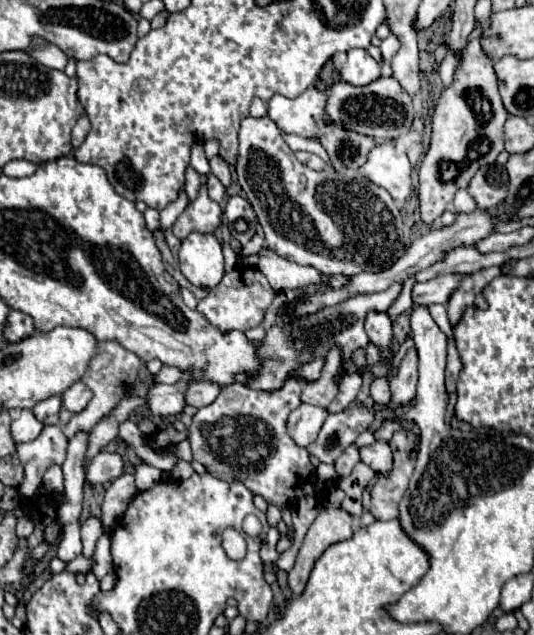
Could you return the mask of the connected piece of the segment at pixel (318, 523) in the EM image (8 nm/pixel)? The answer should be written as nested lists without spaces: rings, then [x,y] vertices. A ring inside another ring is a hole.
[[[322,509],[310,525],[296,565],[288,573],[288,587],[298,597],[302,595],[310,571],[318,557],[334,543],[352,537],[352,517],[344,509]]]

